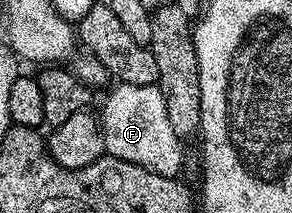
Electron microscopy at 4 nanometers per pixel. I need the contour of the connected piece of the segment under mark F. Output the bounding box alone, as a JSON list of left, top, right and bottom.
[100,83,183,177]

